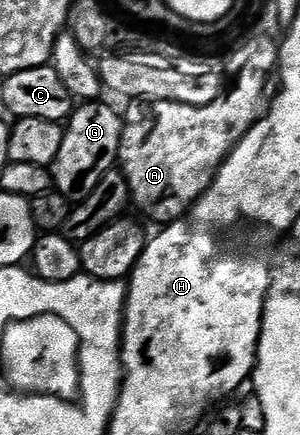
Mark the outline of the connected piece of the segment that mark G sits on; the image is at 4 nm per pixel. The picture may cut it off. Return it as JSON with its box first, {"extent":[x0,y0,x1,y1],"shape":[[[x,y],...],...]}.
{"extent":[50,99,124,203],"shape":[[[97,99],[77,104],[73,108],[72,116],[64,125],[64,138],[58,150],[58,159],[54,159],[50,167],[55,192],[61,193],[70,203],[85,201],[90,191],[102,183],[102,175],[113,169],[120,156],[124,118],[102,102]]]}

